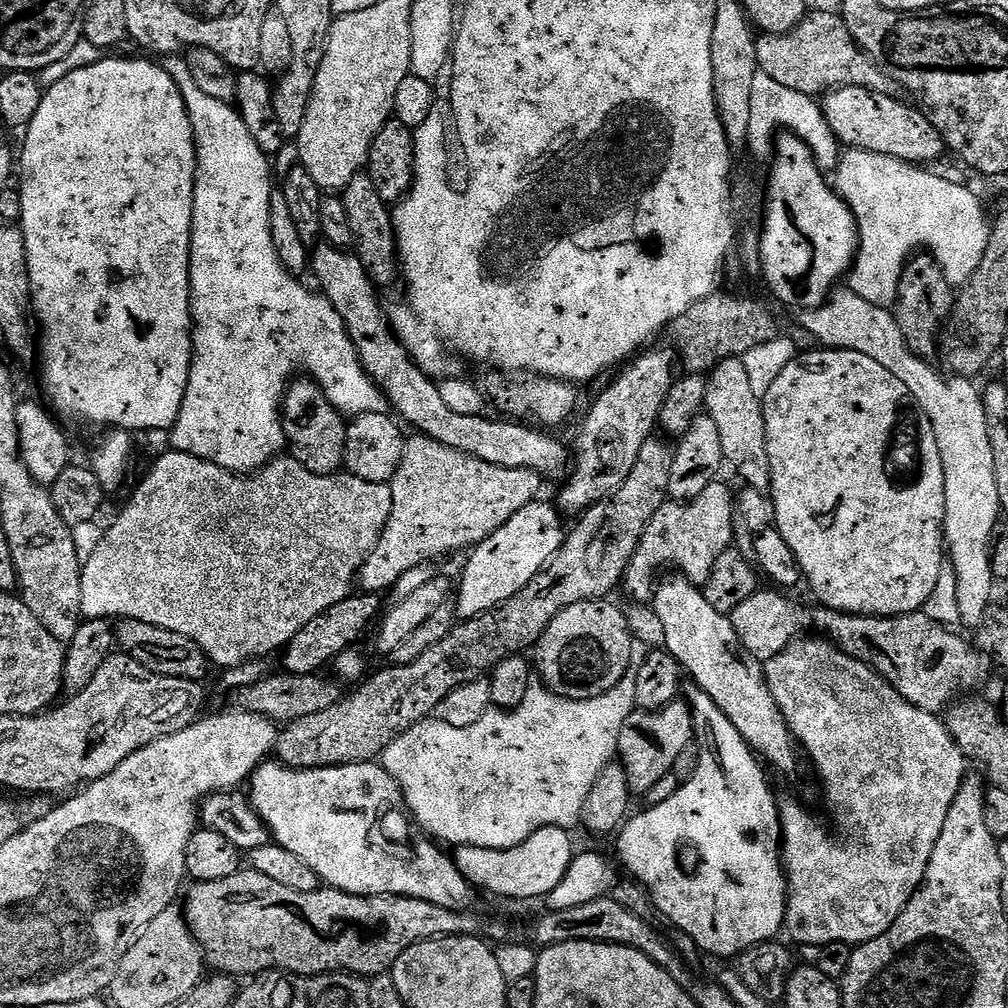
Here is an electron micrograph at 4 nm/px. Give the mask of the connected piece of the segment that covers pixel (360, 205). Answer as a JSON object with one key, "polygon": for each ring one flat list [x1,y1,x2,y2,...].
{"polygon":[[367,174,355,176,342,190,342,199,346,206,346,218,350,230,354,230,355,251,364,263,372,283,377,286,392,284,398,280,398,249,396,232,392,229,392,212,389,205,378,194,374,182]]}

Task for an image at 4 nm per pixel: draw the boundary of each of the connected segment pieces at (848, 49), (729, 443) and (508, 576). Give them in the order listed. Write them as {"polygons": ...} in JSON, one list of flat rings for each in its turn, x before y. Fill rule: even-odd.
{"polygons":[[[809,11,792,32,761,35,756,42,759,71,770,75,787,89,798,90,815,98,823,97,829,90,837,88,865,88,871,92,893,95,898,86,884,69,856,45,856,39,844,25,843,16,835,11,824,11]],[[733,358,722,361,712,369,707,381,708,390,704,403,706,416,714,422,714,426,718,426,722,454,727,467,729,469,732,467,744,479,743,483,747,487,767,493,772,487,772,475,766,442,764,406,761,398,754,394,754,389,750,386,743,359]],[[527,504,510,522,498,526,490,538,486,538,471,549,464,573,454,592,456,615,461,621,473,620,498,606,502,606,518,590,522,590,548,563,559,554,566,539,566,527,560,519,561,513,548,504]]]}

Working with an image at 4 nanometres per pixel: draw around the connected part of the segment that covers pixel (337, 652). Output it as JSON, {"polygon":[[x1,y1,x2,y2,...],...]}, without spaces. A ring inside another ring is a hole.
{"polygon":[[353,594,338,606,332,606,330,610,318,614,318,618,314,618,301,632,294,634,287,648,283,649,283,671,290,676,315,676,323,673,327,664,329,667,343,652,355,649,359,645,356,643,367,634,368,627,377,623,381,615,380,599,376,594]]}

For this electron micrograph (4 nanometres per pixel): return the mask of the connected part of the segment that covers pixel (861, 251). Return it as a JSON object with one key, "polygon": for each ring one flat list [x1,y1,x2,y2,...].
{"polygon":[[857,148,841,155,834,177,835,191,848,203,856,219,856,229,860,231,856,263,846,280,847,287,858,294,858,298,879,308,888,308,898,294,904,265,917,250,927,250,932,259,939,262,941,270,948,275,953,286,967,284,978,270,982,256,986,254,990,219,984,213,979,198,970,189,944,176,935,176,927,167,907,164,905,160,893,156,863,152]]}

